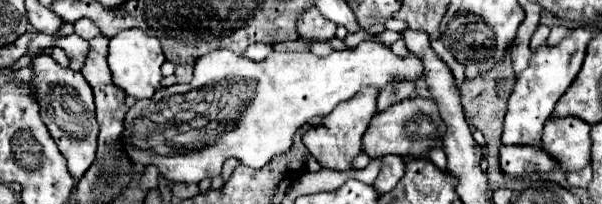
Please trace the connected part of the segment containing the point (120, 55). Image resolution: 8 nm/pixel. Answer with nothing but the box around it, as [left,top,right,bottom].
[107,29,165,99]

